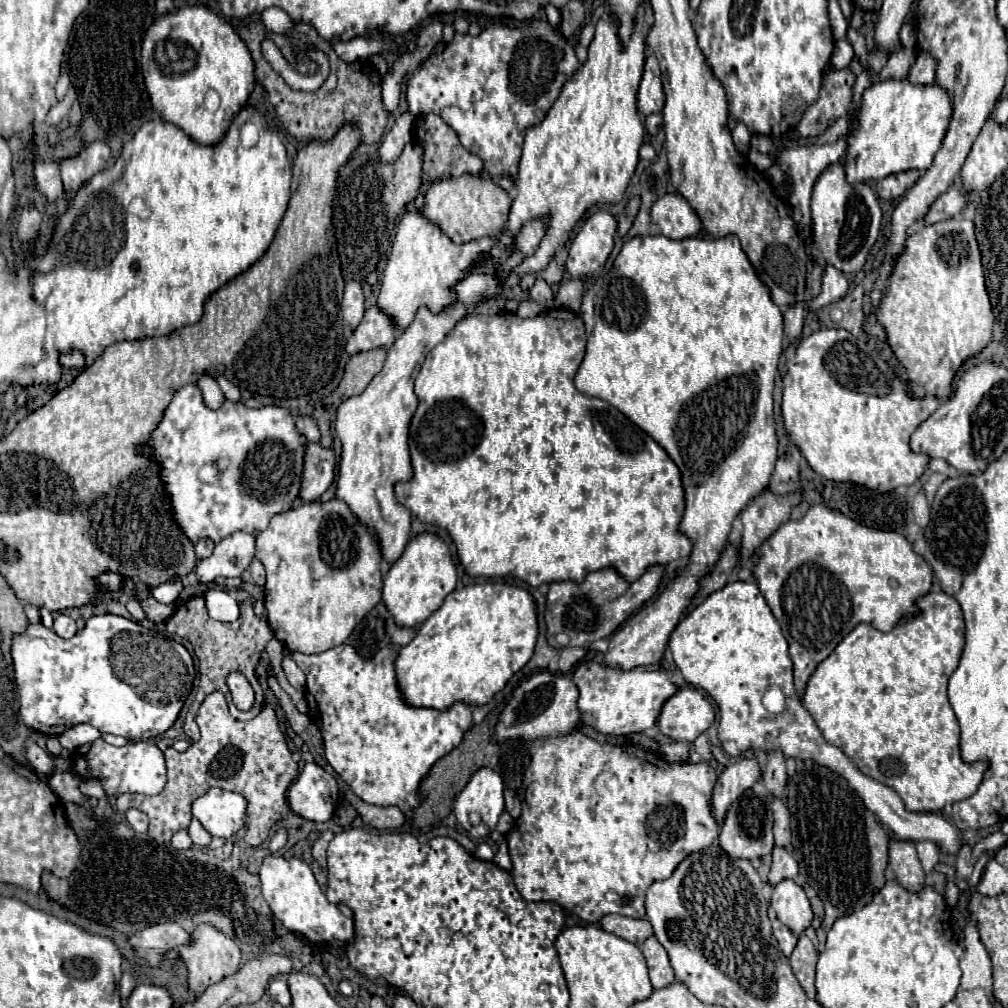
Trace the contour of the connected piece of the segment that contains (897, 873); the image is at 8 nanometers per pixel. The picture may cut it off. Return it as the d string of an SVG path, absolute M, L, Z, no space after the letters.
M892 837L888 849L890 863L886 867L886 879L900 881L900 885L912 891L920 889L920 885L924 885L924 869L918 861L916 847L910 841L900 841Z

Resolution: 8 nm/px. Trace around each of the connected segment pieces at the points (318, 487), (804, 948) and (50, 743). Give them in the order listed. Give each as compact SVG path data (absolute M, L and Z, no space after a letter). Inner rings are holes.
M308 443L300 499L306 503L316 501L332 485L334 467L336 467L334 449L326 449L320 443Z
M800 935L796 949L790 955L790 965L794 969L796 979L800 981L802 989L810 999L816 999L816 987L814 987L814 975L816 975L816 961L818 953L812 945L812 941L806 935Z
M48 736L46 742L46 748L47 751L54 756L67 757L70 755L70 752L60 745L57 736Z

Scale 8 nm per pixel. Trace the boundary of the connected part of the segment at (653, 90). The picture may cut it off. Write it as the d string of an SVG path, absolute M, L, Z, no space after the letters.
M648 55L638 89L638 111L642 115L652 115L652 113L660 113L662 107L664 107L664 91L662 91L660 67L656 57Z

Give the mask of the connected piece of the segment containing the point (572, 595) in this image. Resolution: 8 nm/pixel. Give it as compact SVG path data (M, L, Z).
M652 565L636 581L626 581L624 577L620 577L620 573L614 567L606 567L588 573L580 585L574 581L552 583L548 591L548 611L546 611L548 643L552 647L558 647L554 639L558 633L566 633L570 637L572 647L588 647L596 639L610 637L656 593L664 571L666 571L664 565Z

